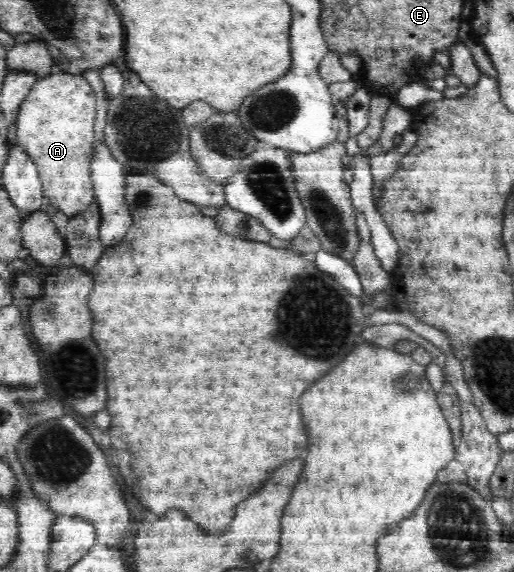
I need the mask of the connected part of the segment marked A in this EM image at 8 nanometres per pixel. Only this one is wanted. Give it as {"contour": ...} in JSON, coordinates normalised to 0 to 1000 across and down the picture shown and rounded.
{"contour":[[[128,126],[74,136],[33,199],[37,259],[66,280],[97,357],[140,379],[183,351],[175,280],[183,269],[187,170],[179,150],[152,131]]]}

